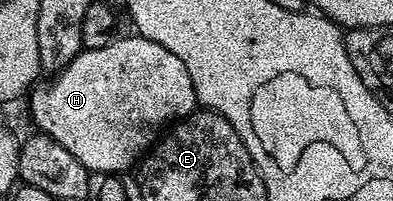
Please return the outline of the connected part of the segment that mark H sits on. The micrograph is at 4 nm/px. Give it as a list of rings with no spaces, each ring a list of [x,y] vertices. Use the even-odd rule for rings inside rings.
[[[132,34],[130,38],[117,37],[112,42],[98,49],[83,49],[76,57],[66,65],[65,69],[59,71],[58,78],[52,84],[46,86],[44,82],[39,83],[30,93],[30,112],[41,133],[49,135],[50,138],[56,140],[57,143],[64,145],[72,156],[76,156],[80,160],[83,167],[91,173],[123,173],[129,171],[142,157],[143,154],[157,141],[161,135],[160,130],[163,130],[171,122],[179,121],[186,118],[187,115],[193,113],[197,107],[197,98],[195,96],[195,88],[192,85],[192,80],[189,77],[187,68],[181,63],[175,55],[164,48],[163,45],[156,44],[155,41],[150,41],[143,38],[139,34]]]

